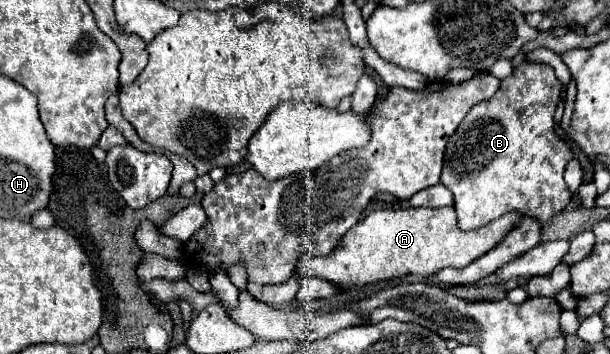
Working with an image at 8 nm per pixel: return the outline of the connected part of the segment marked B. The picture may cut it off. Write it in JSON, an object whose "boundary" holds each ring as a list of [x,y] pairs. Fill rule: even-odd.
{"boundary":[[[522,62],[514,68],[512,76],[504,78],[500,90],[486,102],[476,104],[448,140],[442,184],[454,194],[454,210],[458,214],[460,230],[476,230],[506,212],[520,212],[522,216],[546,222],[562,212],[570,202],[570,190],[564,182],[566,164],[574,158],[566,140],[554,132],[554,112],[562,98],[562,82],[556,78],[554,68],[548,64]]]}

